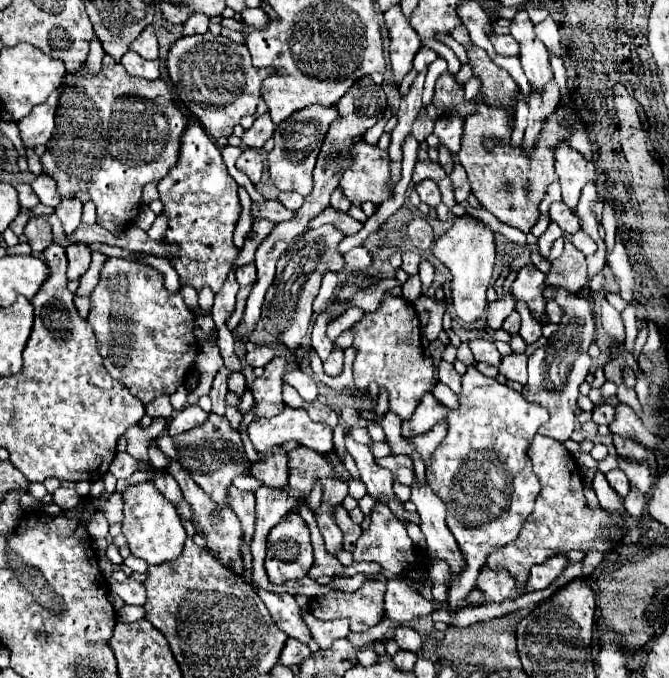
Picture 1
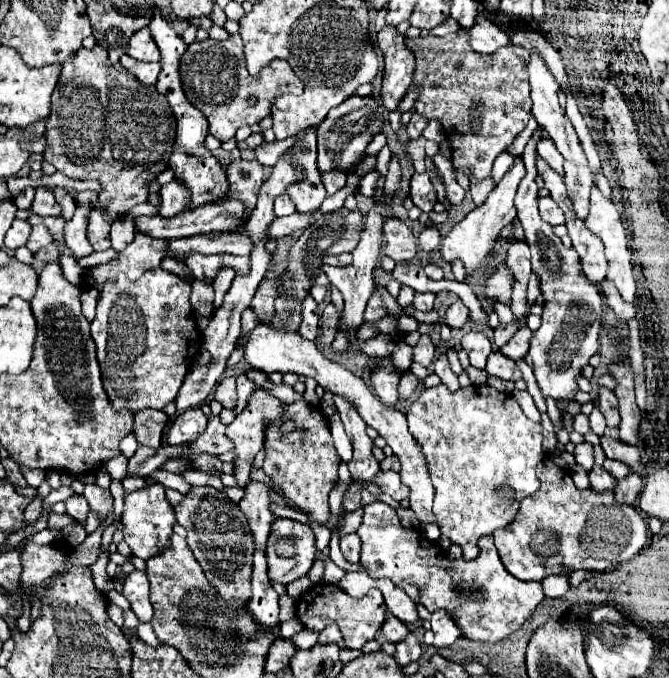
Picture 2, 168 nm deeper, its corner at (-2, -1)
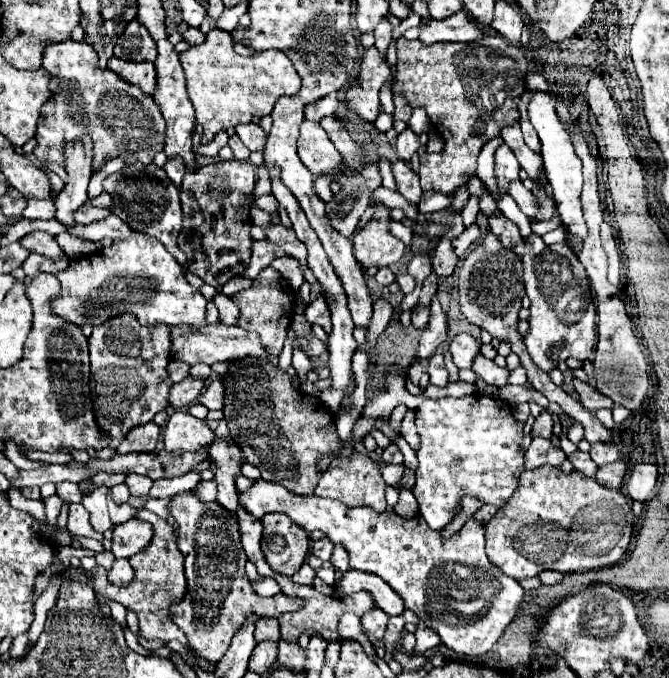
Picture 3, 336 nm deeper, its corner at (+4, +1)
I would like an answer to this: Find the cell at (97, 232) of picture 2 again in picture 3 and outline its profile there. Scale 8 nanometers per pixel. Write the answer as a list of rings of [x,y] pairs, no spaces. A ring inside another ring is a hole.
[[[71,235],[69,239],[57,239],[57,243],[63,247],[63,251],[67,255],[71,255],[71,259],[79,259],[79,257],[85,257],[85,255],[91,255],[99,249],[99,245],[95,241],[89,241],[89,239],[79,239],[75,235]]]

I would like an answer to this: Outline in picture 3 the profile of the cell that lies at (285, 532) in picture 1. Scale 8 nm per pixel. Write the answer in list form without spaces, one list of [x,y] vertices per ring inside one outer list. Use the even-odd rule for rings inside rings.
[[[263,515],[263,553],[273,571],[295,575],[305,563],[309,551],[309,535],[297,527],[287,515]]]

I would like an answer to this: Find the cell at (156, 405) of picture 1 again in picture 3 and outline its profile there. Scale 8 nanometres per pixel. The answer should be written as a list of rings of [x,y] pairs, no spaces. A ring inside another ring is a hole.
[[[153,421],[139,425],[139,427],[133,427],[129,431],[129,435],[125,435],[121,445],[117,447],[117,453],[125,455],[125,453],[131,453],[131,451],[135,451],[135,453],[155,451],[157,437],[159,437],[159,427]]]

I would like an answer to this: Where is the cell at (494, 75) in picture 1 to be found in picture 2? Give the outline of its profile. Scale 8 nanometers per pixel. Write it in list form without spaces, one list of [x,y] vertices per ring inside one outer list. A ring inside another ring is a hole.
[[[463,29],[457,33],[443,37],[405,37],[405,45],[413,51],[417,61],[413,85],[421,87],[413,109],[421,117],[437,119],[443,125],[453,151],[451,161],[455,171],[485,179],[491,175],[495,157],[513,143],[531,117],[527,81],[529,51],[507,45],[491,55],[481,55],[471,49]]]

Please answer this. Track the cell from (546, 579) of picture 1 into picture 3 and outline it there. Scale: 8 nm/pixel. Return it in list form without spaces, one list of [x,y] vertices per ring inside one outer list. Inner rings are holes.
[[[259,479],[249,491],[239,493],[239,505],[243,505],[251,515],[263,517],[267,513],[285,513],[289,515],[297,525],[301,525],[305,531],[323,531],[333,543],[345,545],[351,567],[367,573],[379,575],[383,581],[387,581],[405,601],[405,607],[415,611],[419,619],[439,633],[443,645],[453,649],[459,655],[479,657],[487,653],[497,639],[505,633],[505,629],[513,623],[517,617],[517,611],[523,603],[525,589],[519,585],[519,581],[507,577],[503,571],[497,571],[497,567],[487,559],[485,555],[485,527],[469,519],[463,529],[453,535],[451,539],[441,539],[439,531],[433,531],[427,527],[425,519],[411,517],[405,519],[393,511],[377,513],[371,507],[345,507],[343,503],[335,499],[323,499],[323,497],[301,497],[289,493],[285,487],[277,483],[267,483]]]

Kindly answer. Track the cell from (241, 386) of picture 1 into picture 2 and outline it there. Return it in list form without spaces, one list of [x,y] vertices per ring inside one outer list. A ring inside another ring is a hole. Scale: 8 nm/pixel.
[[[225,377],[225,379],[217,385],[217,389],[215,389],[213,397],[215,397],[215,399],[217,399],[225,409],[233,409],[233,407],[235,407],[235,403],[237,403],[235,377]]]

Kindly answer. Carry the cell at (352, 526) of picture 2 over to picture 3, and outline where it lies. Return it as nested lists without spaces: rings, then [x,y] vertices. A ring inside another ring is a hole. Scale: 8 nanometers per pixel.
[[[321,537],[319,541],[313,543],[313,549],[315,549],[315,555],[323,561],[327,561],[331,557],[331,551],[333,551],[333,543],[329,543],[327,537]]]

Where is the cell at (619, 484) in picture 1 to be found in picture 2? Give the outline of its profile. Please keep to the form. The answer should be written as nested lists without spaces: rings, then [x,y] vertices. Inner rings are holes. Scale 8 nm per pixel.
[[[605,459],[605,463],[603,463],[603,467],[615,477],[615,479],[623,479],[623,477],[627,477],[629,475],[629,469],[627,469],[627,465],[623,465],[621,461],[611,461],[611,459]]]

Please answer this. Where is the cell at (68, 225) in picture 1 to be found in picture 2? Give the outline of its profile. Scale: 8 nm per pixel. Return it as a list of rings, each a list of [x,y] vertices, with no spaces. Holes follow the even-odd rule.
[[[51,187],[51,193],[55,195],[57,203],[63,207],[63,219],[67,221],[75,213],[75,199],[69,195],[67,189],[63,187]]]

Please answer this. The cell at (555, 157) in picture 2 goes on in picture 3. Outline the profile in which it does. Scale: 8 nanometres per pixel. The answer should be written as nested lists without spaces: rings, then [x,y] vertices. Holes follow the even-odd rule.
[[[529,95],[521,97],[521,123],[519,123],[519,125],[521,125],[521,129],[523,129],[523,137],[525,137],[525,143],[529,145],[529,149],[539,151],[539,149],[541,149],[541,141],[539,141],[539,137],[537,137],[537,131],[535,131],[533,125],[529,123],[527,113],[525,113],[527,103],[529,103]]]

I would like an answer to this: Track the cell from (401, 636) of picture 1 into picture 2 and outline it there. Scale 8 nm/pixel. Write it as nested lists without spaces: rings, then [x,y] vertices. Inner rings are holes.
[[[387,613],[385,621],[383,621],[383,625],[381,625],[381,633],[383,633],[383,637],[385,637],[387,641],[397,643],[397,641],[405,639],[405,635],[409,633],[409,629],[407,629],[407,625],[405,625],[403,621],[399,621],[399,619],[395,619],[395,617],[391,617],[391,615]]]

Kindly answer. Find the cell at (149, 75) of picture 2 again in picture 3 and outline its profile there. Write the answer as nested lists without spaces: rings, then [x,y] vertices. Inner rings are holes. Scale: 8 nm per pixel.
[[[111,57],[107,67],[111,71],[117,71],[125,81],[139,85],[143,93],[153,95],[153,91],[155,91],[155,67],[153,67],[153,63],[147,63],[147,61],[145,63],[129,63],[125,59]]]

